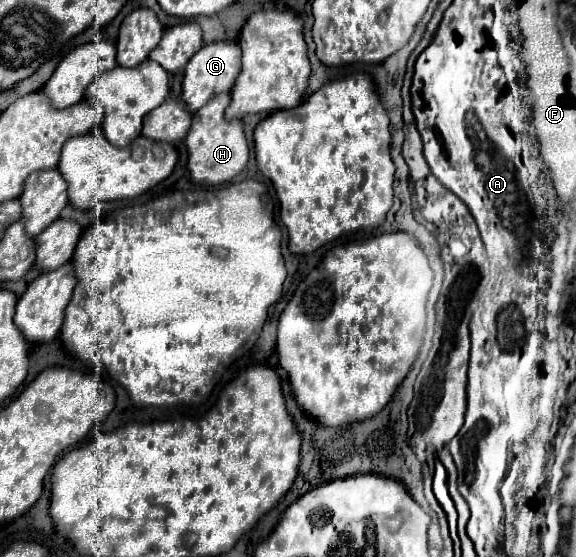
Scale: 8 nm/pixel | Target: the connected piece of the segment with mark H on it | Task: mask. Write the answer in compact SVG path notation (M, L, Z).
M228 94L214 96L204 108L196 110L192 116L192 126L186 136L188 148L188 174L192 182L198 184L224 184L240 174L250 158L250 148L244 138L240 120L224 120L226 104L230 102Z

